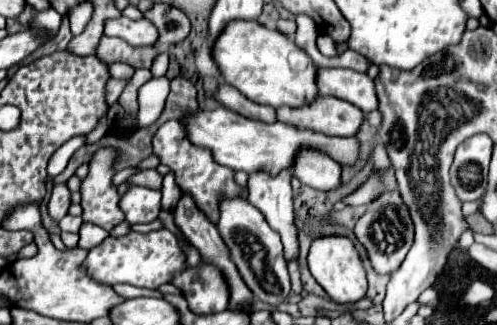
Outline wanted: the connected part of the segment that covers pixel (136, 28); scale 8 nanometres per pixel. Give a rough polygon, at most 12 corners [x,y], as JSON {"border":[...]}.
{"border":[[106,19],[104,35],[130,45],[154,45],[158,31],[146,19]]}

